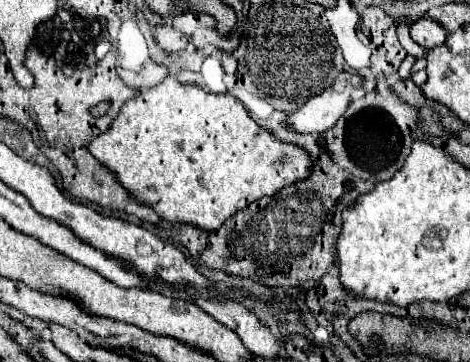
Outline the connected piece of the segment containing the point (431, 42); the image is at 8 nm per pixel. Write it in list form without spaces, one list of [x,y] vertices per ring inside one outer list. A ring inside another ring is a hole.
[[[423,17],[411,25],[411,39],[425,49],[439,47],[445,37],[447,31],[443,31],[443,27],[439,27],[439,23],[435,23],[431,17]]]

